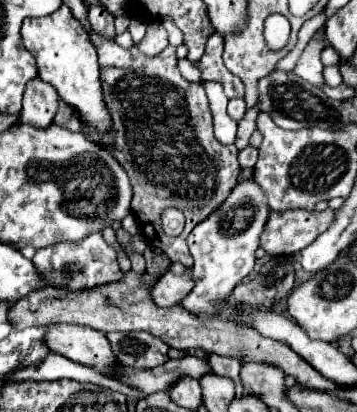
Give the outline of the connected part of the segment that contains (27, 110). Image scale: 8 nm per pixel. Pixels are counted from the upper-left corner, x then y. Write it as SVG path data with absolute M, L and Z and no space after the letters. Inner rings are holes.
M38 76L26 84L20 122L30 122L38 128L52 124L58 110L58 92Z

